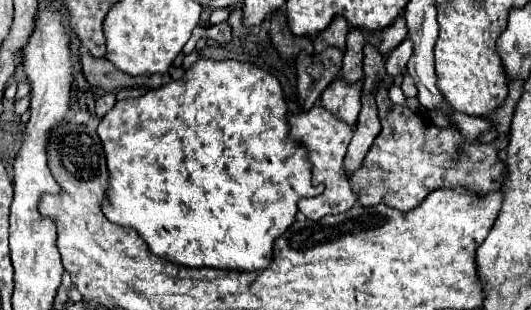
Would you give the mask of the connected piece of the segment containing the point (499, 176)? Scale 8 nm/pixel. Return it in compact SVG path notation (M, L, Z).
M383 86L377 90L375 100L381 132L367 152L361 170L351 176L355 188L359 188L361 206L383 202L407 212L419 206L425 196L437 188L461 186L473 194L489 194L501 188L505 166L497 156L499 150L495 142L477 144L465 140L455 126L437 128L407 106L393 104Z

